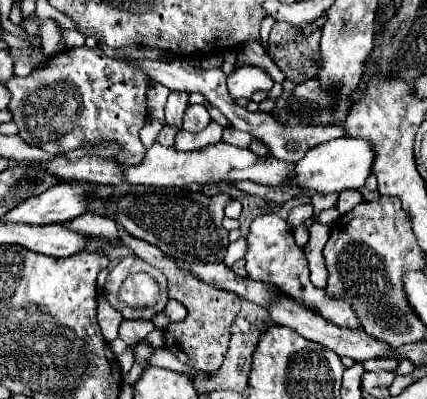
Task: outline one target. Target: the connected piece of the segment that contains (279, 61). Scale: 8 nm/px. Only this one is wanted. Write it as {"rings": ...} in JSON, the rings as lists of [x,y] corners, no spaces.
{"rings":[[[276,23],[268,39],[268,55],[286,75],[286,79],[298,85],[318,75],[320,37],[322,31],[316,31],[316,35],[310,35],[308,39],[304,39],[304,43],[296,43],[296,29],[286,29],[284,23]]]}

